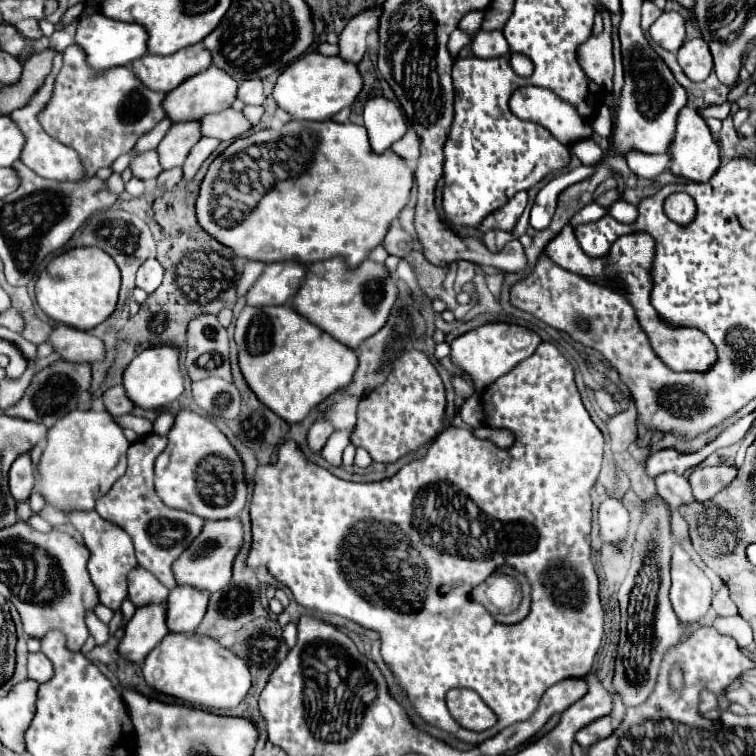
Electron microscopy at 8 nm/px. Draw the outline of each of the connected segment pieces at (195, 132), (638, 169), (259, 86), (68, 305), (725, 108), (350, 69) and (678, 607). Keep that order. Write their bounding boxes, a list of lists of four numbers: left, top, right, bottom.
[[157,120,201,170],[627,152,669,178],[237,80,263,106],[35,246,121,330],[703,102,731,120],[273,52,363,120],[671,546,711,624]]

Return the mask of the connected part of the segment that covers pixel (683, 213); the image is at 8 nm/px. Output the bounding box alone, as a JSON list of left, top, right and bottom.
[665,194,695,224]

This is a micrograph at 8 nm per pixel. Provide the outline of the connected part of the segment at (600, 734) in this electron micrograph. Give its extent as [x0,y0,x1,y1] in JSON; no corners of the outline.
[575,716,613,748]

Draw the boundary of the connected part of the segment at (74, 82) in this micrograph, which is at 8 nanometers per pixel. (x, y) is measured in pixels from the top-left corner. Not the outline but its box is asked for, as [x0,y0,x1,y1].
[39,46,165,178]

